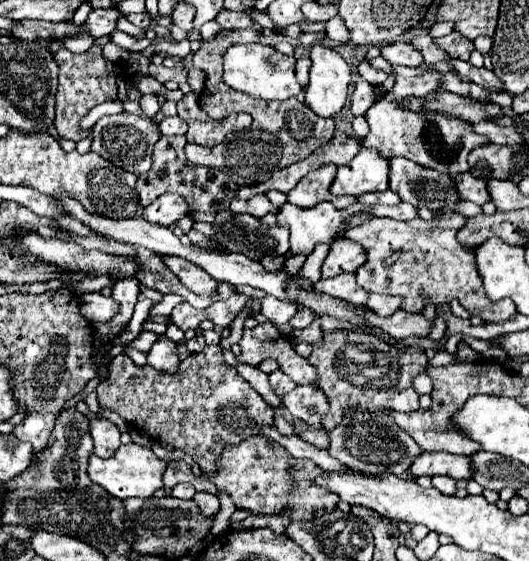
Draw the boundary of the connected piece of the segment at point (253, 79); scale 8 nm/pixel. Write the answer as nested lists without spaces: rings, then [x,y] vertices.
[[[260,43],[232,45],[224,53],[222,79],[228,87],[242,91],[250,97],[258,97],[258,99],[266,99],[266,101],[288,99],[288,97],[296,97],[302,91],[300,83],[294,75],[294,65],[296,65],[294,57],[282,55],[274,47],[268,47],[268,45],[260,45]]]

